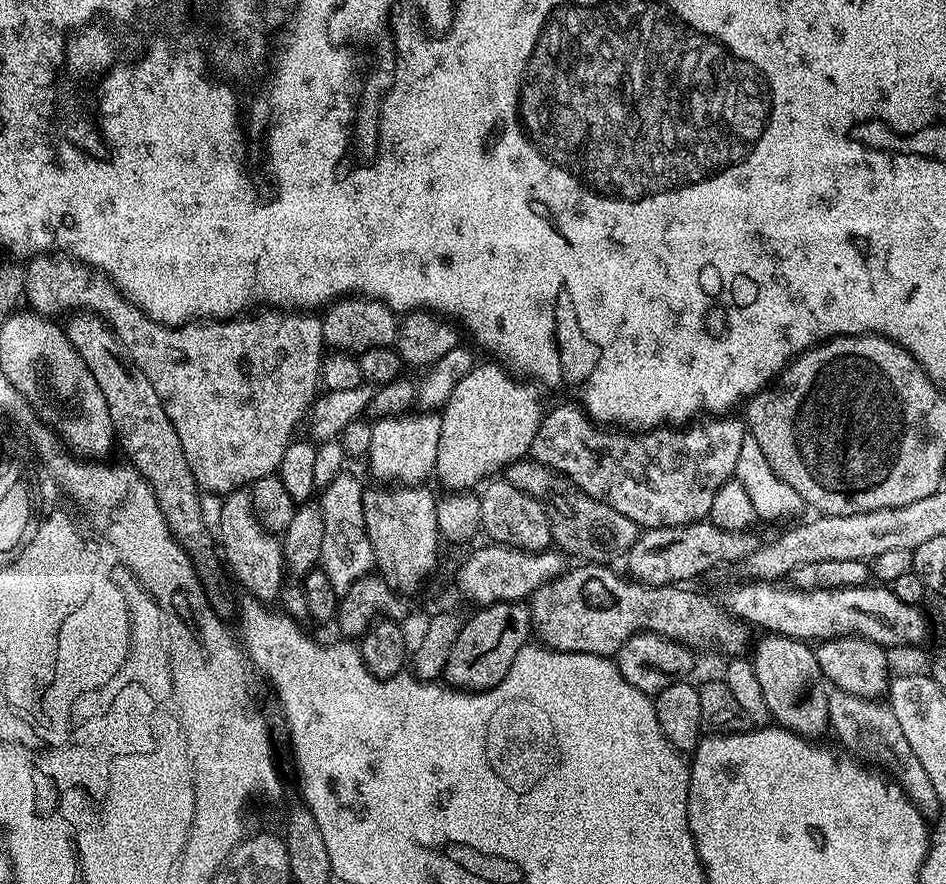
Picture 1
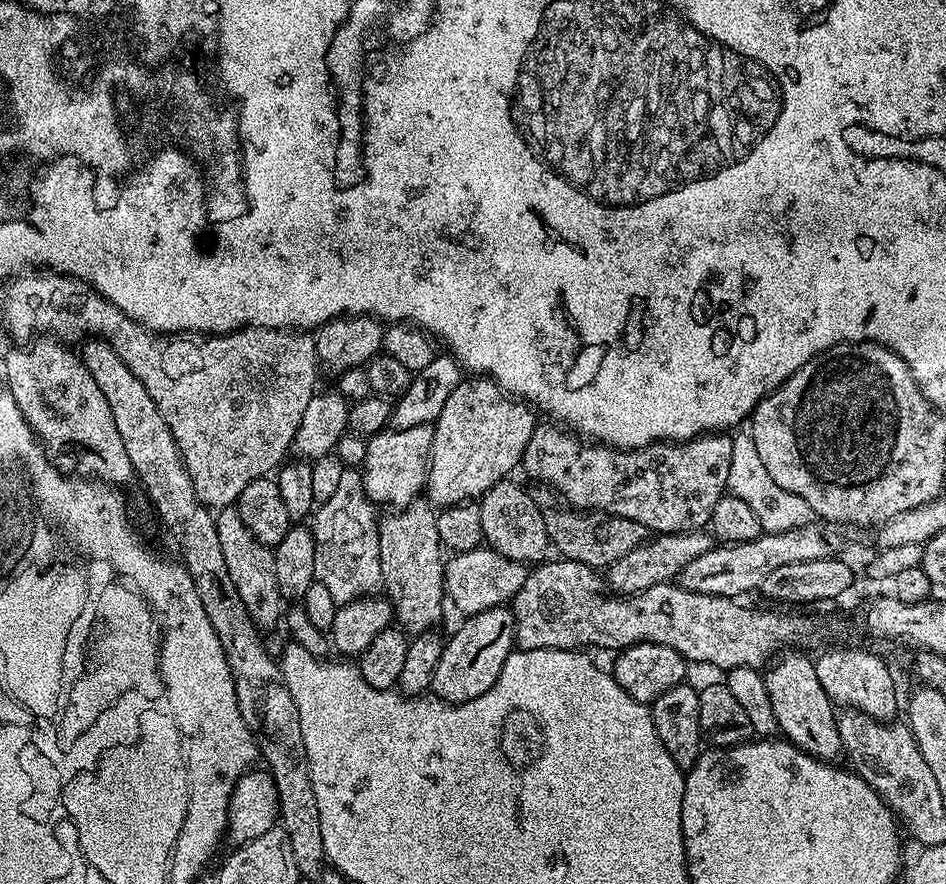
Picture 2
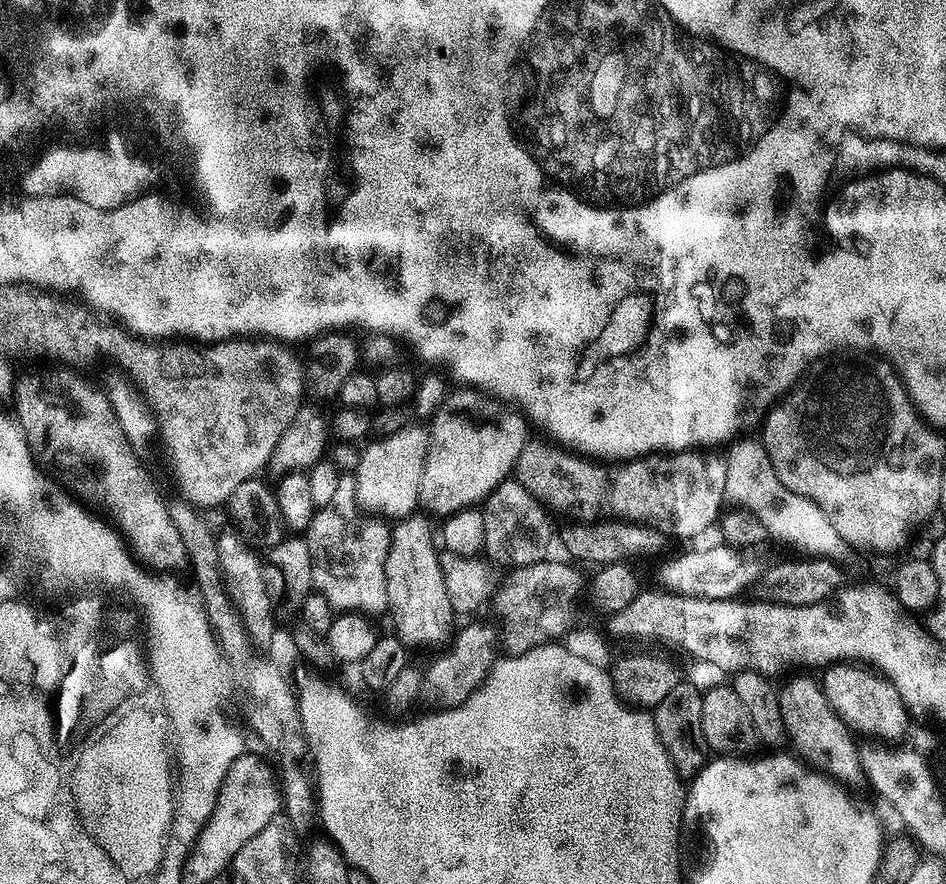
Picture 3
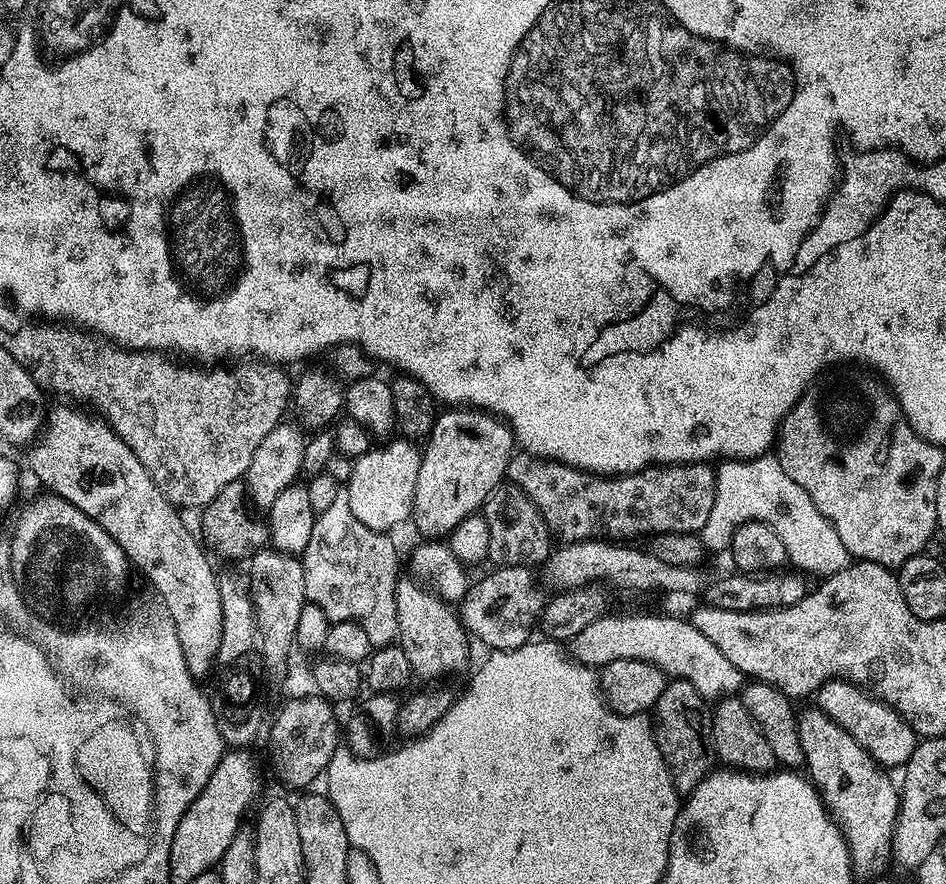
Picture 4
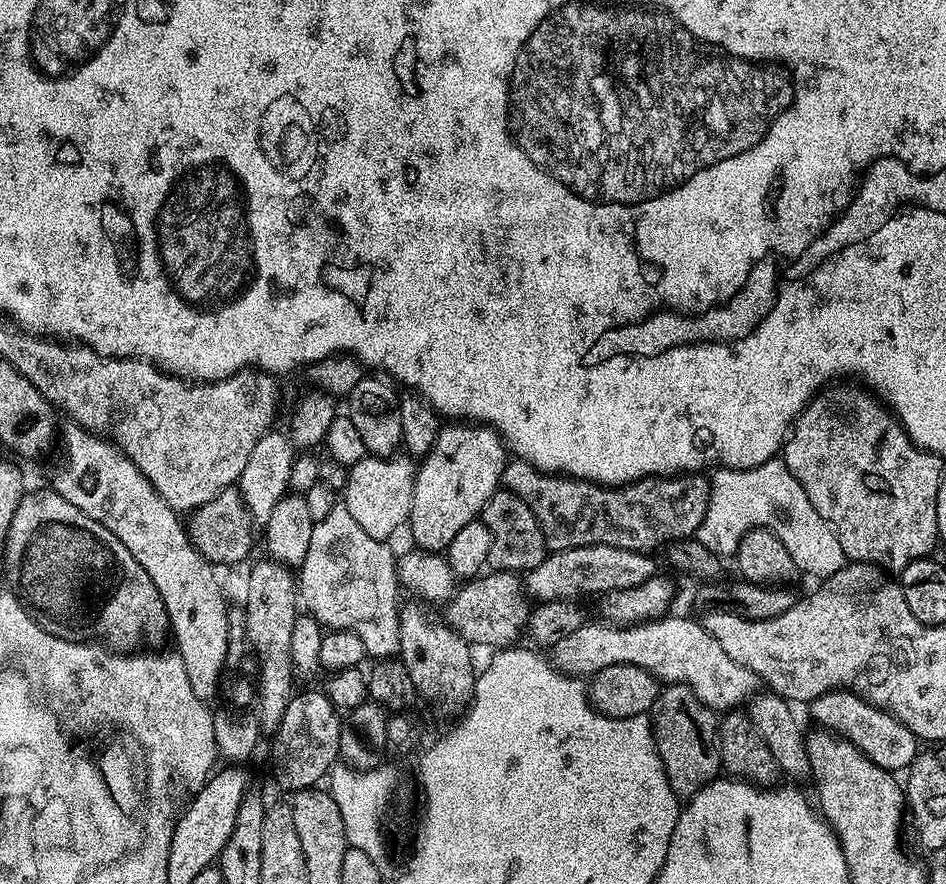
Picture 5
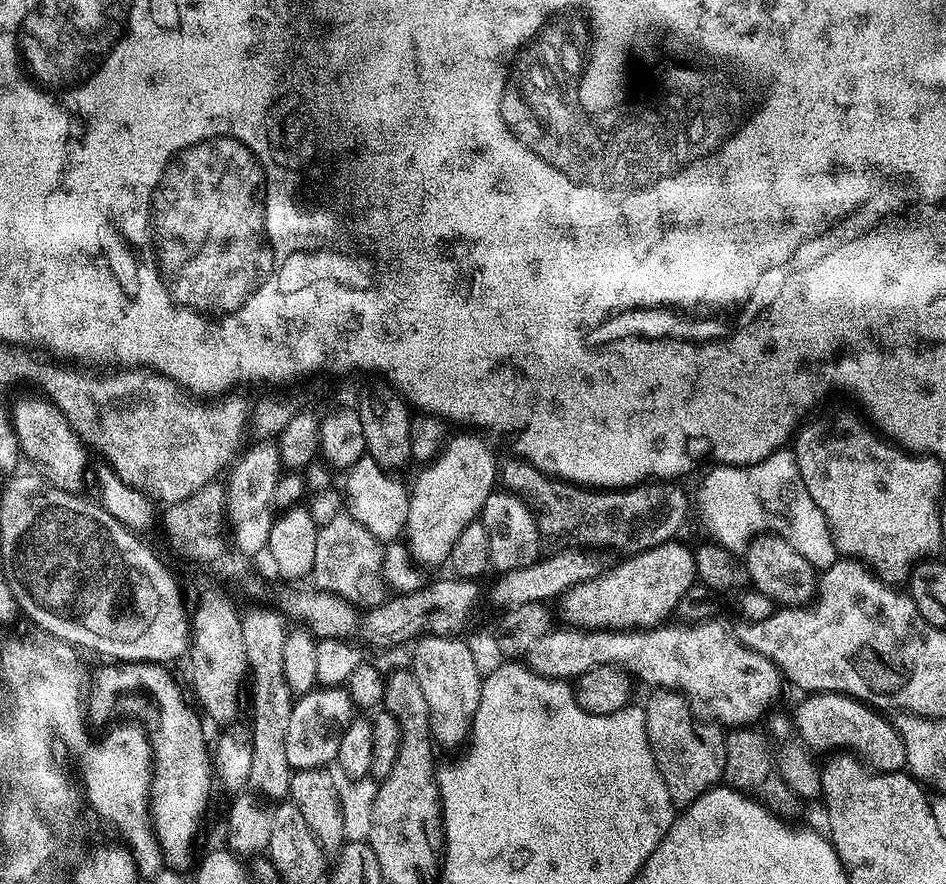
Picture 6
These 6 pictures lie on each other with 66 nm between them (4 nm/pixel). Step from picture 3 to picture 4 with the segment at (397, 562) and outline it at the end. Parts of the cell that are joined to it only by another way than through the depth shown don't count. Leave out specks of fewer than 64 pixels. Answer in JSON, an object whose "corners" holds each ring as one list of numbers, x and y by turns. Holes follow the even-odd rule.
{"corners":[[400,578,394,586,398,643,406,650,406,658,410,658,413,673,417,677,425,676,428,682,436,682,439,676,448,676,467,662,470,636,461,624,457,609,437,596,431,587,416,580]]}

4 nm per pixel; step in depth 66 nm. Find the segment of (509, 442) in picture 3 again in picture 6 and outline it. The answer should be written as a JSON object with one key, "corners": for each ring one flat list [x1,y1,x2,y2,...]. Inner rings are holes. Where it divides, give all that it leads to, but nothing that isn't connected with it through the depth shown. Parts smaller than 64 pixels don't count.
{"corners":[[480,434,447,437,446,443,435,460,425,463,424,468,410,484,408,494,408,526,406,543,408,553,417,564,447,565,454,542,466,526,477,523,486,498,498,484,498,459,492,448]]}

